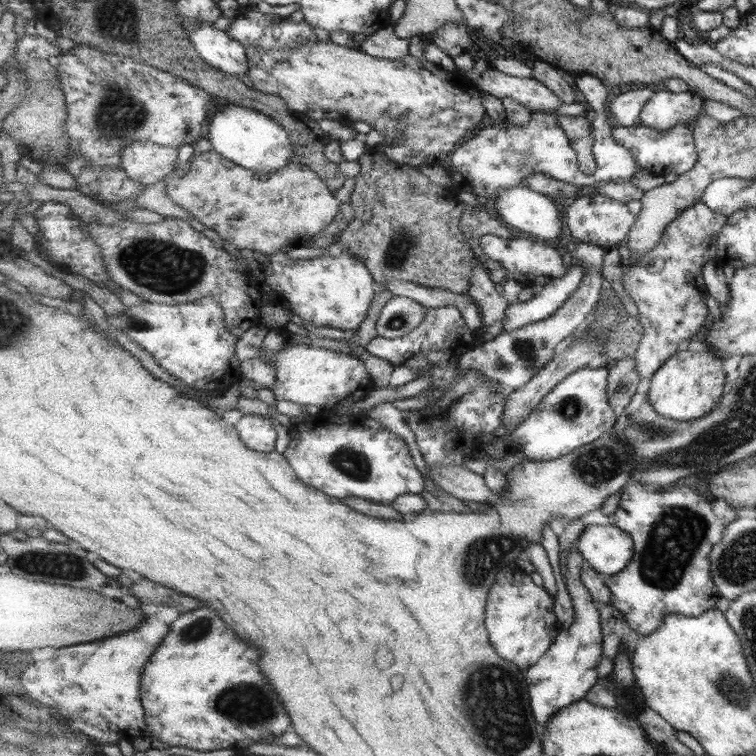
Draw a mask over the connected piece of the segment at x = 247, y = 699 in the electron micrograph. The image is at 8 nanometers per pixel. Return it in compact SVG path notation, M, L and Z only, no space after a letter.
M200 608L195 609L187 614L179 615L179 617L170 624L171 630L165 637L165 640L160 644L160 647L153 653L152 659L146 664L144 674L141 681L141 698L145 707L147 730L145 734L147 736L155 736L162 743L167 744L169 747L187 747L199 752L211 752L221 749L232 749L237 751L241 748L246 749L251 744L277 743L279 736L293 732L295 730L289 714L285 712L285 704L281 702L281 698L277 698L277 692L275 688L269 684L267 676L261 672L259 668L259 658L261 658L261 652L257 648L253 648L251 644L247 642L241 642L241 638L233 632L233 628L229 628L225 624L225 620L213 610L213 608Z

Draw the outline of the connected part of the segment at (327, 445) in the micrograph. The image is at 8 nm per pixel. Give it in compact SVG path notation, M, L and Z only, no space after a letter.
M319 412L289 429L291 440L283 452L305 484L341 499L357 497L391 505L401 495L421 494L424 475L413 462L407 442L386 428L368 421L367 414L340 416Z

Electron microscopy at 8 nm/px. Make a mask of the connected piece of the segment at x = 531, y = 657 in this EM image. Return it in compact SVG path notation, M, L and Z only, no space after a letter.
M513 566L500 568L495 584L488 596L486 604L486 624L491 633L492 645L505 660L510 660L521 669L528 669L537 664L547 654L561 632L565 632L564 624L558 619L554 611L555 597L543 585L538 585L530 574L525 574L521 569Z

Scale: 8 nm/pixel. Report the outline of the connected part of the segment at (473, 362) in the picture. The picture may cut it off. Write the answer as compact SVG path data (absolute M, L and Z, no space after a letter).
M578 242L573 252L574 265L583 266L585 277L581 287L571 295L571 298L558 312L546 320L529 324L518 328L513 332L501 332L491 341L483 342L482 346L470 350L460 360L460 374L465 374L472 368L480 369L481 372L491 377L491 380L503 382L510 391L519 390L535 379L536 374L545 368L545 365L554 359L560 348L568 343L575 332L582 330L591 319L591 314L596 310L601 293L607 286L601 268L603 258L607 254L607 248L600 245Z

